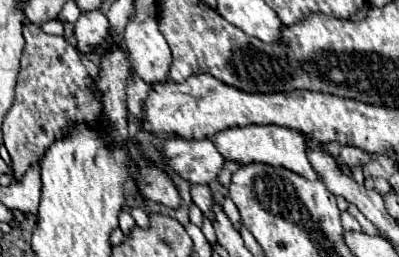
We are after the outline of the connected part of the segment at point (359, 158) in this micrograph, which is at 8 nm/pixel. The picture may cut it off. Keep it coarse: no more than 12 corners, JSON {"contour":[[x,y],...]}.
{"contour":[[342,147],[340,167],[364,165],[374,155],[356,147]]}

